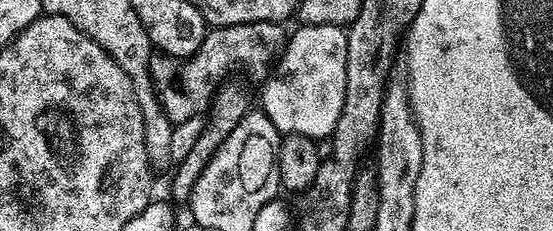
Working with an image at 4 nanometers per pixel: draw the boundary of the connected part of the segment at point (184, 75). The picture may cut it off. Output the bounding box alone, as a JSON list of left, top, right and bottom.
[150,22,288,124]

